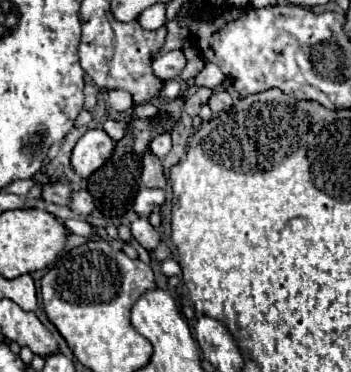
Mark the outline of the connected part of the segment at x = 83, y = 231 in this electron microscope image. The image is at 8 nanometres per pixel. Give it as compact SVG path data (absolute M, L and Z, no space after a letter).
M70 218L70 220L64 220L66 228L74 234L80 234L80 236L94 236L96 234L96 228L86 222L86 220L80 220L80 218Z

